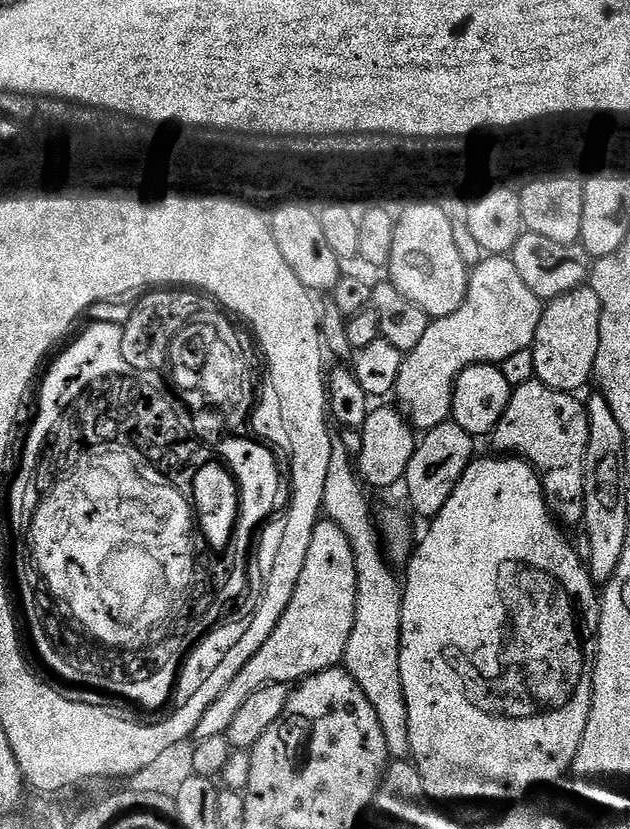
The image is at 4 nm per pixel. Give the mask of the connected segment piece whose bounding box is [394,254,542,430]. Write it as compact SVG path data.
M488 254L481 259L480 263L475 268L471 269L468 278L468 293L462 302L462 306L458 306L458 310L454 310L454 314L449 316L437 316L431 321L426 330L426 335L422 337L422 342L418 342L418 346L414 346L414 350L407 353L402 362L402 374L398 374L398 382L394 393L395 399L398 401L398 407L404 413L409 424L416 430L427 430L438 426L439 424L449 423L452 415L452 387L456 385L456 379L462 369L467 368L470 364L495 364L503 365L503 360L508 360L511 356L516 356L519 352L527 353L531 349L534 342L534 334L538 330L538 322L540 321L540 313L542 311L542 301L533 294L530 286L526 286L526 282L522 282L522 277L518 275L518 270L514 267L514 262L504 254Z

